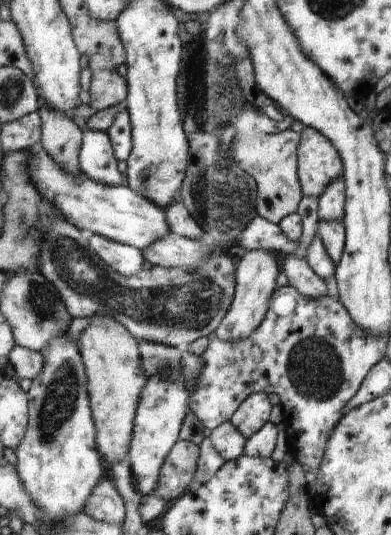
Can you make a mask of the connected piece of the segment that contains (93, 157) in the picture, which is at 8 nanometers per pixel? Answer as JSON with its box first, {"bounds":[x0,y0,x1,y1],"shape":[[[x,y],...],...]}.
{"bounds":[78,128,122,185],"shape":[[[85,128],[78,159],[81,171],[94,181],[106,185],[119,185],[122,181],[115,148],[107,132]]]}

